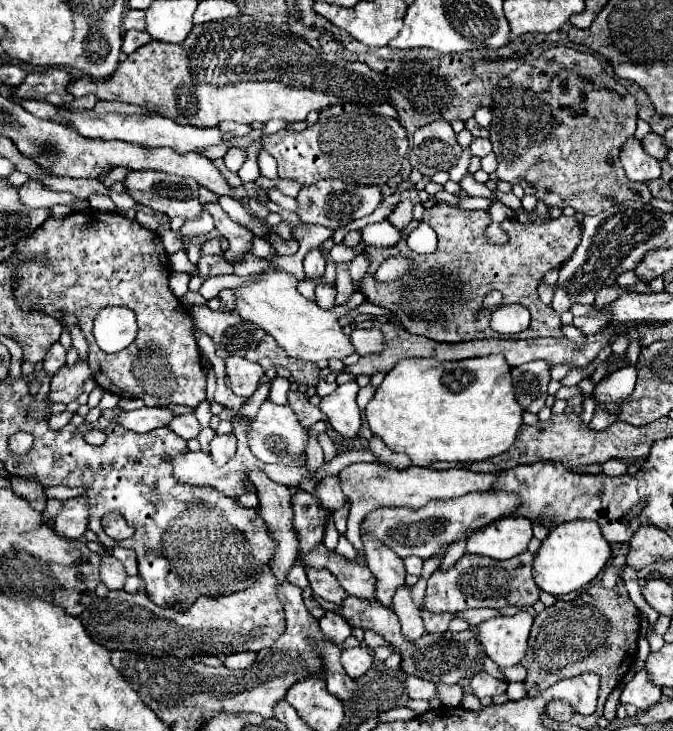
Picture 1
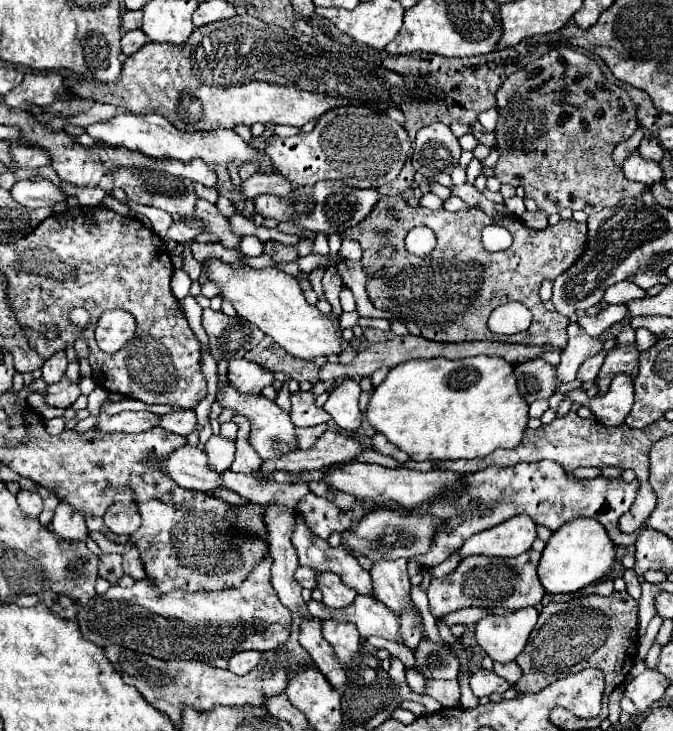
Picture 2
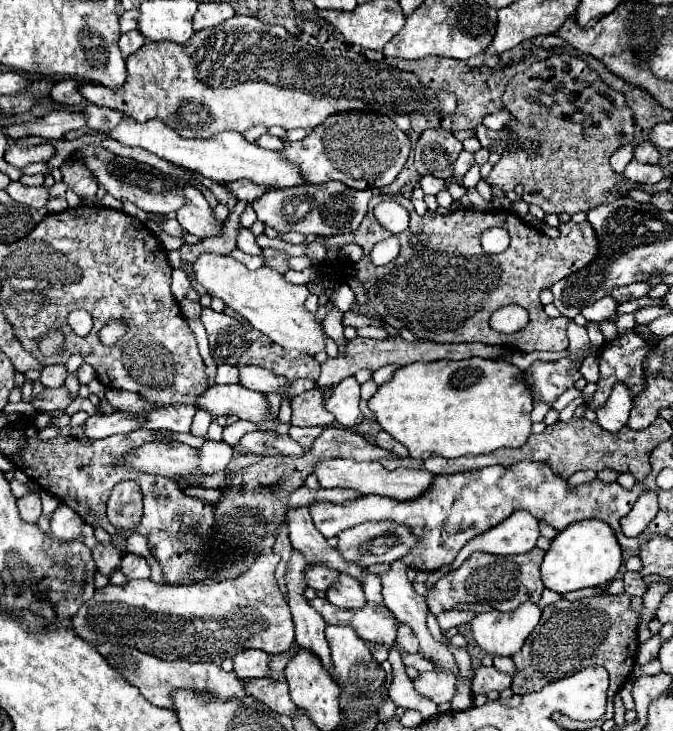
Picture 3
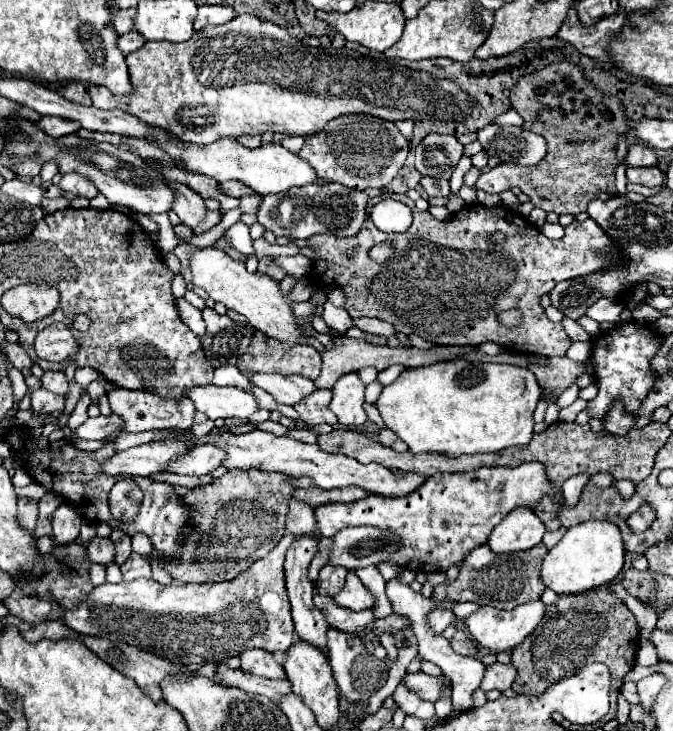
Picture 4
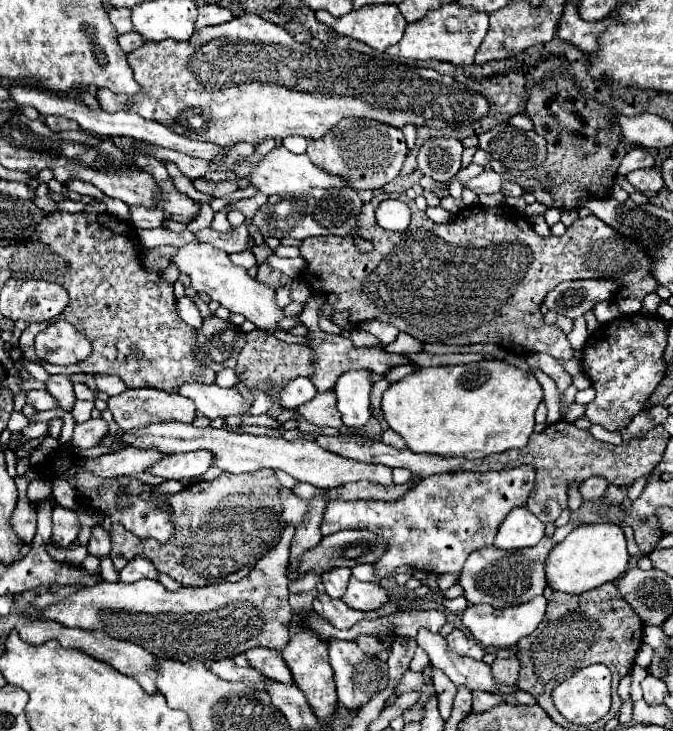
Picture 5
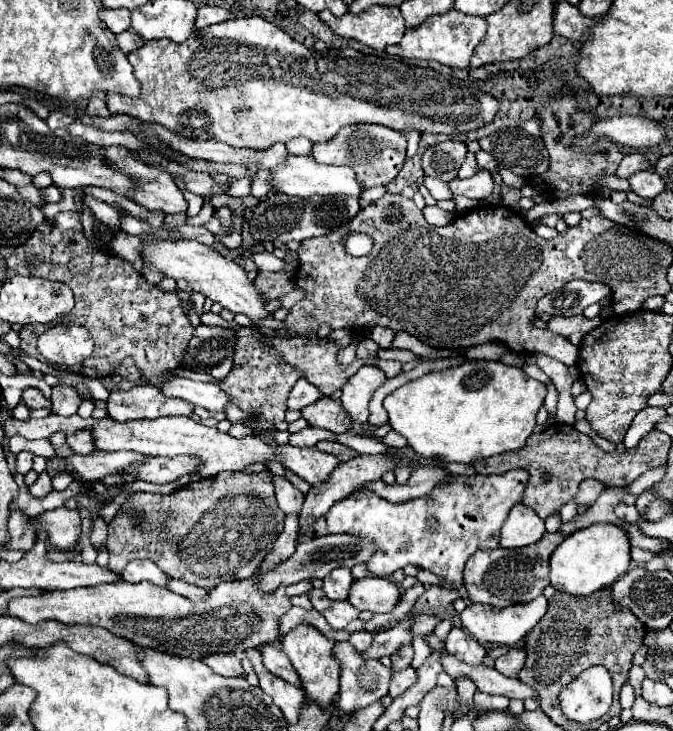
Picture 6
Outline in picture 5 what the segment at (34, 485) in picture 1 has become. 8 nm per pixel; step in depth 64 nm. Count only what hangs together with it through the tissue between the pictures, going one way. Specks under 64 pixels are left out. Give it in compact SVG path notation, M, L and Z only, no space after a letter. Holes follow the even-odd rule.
M20 496L18 506L12 512L10 524L12 524L12 530L16 532L16 536L22 544L32 544L32 538L36 532L36 512L32 510L26 496Z

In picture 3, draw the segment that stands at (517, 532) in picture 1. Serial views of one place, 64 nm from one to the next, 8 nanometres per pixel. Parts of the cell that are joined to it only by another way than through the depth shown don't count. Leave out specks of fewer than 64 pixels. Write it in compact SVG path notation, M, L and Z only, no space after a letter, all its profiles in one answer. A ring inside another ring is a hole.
M516 510L504 522L500 522L498 526L490 528L488 532L476 536L470 544L466 544L450 565L451 571L462 566L472 552L488 552L488 554L500 554L500 556L524 554L536 546L538 538L540 538L538 520L532 518L530 512Z

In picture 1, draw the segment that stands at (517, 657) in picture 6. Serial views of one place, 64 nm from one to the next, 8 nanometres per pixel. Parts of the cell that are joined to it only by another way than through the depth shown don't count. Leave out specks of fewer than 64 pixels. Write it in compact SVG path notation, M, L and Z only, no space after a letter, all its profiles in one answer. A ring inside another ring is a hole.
M484 670L476 672L476 674L472 676L472 682L470 682L470 690L472 690L472 694L476 694L478 698L504 694L504 692L506 692L506 686L508 686L506 680L498 680L498 678L490 676L490 674L484 672Z

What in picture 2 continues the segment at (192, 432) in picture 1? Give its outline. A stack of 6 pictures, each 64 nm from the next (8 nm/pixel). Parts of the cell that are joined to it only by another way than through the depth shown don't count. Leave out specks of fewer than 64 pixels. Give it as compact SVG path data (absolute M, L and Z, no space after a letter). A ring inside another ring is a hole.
M174 408L172 412L160 416L160 428L180 436L188 436L196 428L196 414L194 410Z

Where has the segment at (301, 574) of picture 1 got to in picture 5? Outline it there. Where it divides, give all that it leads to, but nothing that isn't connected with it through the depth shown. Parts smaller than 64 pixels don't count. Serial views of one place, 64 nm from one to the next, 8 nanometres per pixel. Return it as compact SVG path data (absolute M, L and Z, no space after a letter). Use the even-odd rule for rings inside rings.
M332 568L332 570L322 574L322 582L324 582L326 594L330 598L342 598L344 588L348 586L348 580L350 580L350 570L348 568Z

